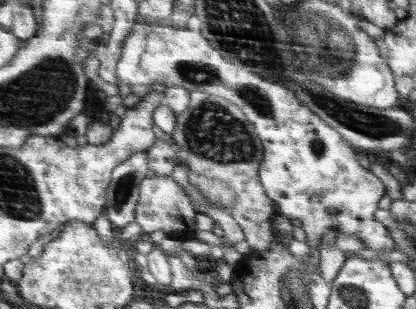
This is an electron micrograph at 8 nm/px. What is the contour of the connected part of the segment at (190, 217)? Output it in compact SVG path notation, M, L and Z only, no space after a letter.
M154 175L147 177L139 185L139 196L135 205L135 222L142 228L143 236L148 236L155 230L162 230L169 237L195 236L195 215L199 210L191 198L185 193L183 186L180 186L171 175Z

